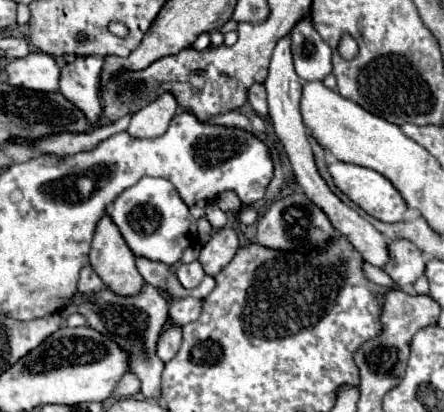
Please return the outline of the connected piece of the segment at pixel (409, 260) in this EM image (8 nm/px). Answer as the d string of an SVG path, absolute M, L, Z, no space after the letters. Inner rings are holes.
M394 239L388 243L388 263L384 271L400 289L412 285L424 273L424 265L426 259L414 243L406 239Z

